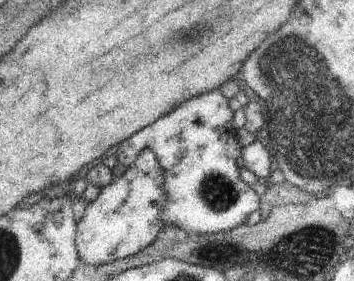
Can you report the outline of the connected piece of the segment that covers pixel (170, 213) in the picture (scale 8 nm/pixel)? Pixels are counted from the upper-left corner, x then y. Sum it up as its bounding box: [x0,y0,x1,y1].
[116,89,261,236]

